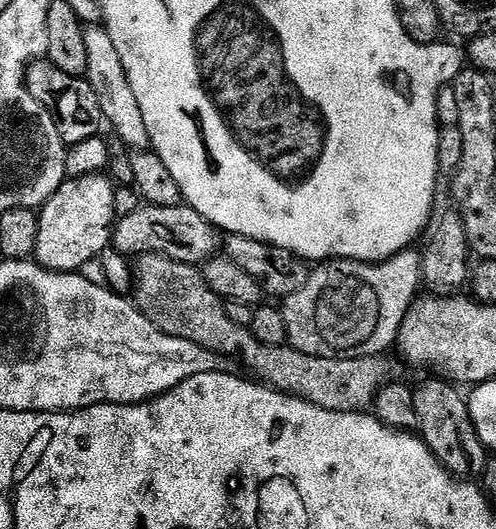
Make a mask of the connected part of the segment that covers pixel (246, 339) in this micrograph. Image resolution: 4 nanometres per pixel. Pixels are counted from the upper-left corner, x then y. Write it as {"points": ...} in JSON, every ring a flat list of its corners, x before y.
{"points":[[146,252,133,261,132,269,132,303,144,318,148,318,148,322,152,322,152,326,156,326,169,336,196,342,196,346,204,346,204,350,229,356,235,365,243,364,255,381,265,384,267,388,273,388,275,392,285,392,287,396,299,396,301,400,306,400,309,404,315,404,329,412,362,412,373,405,376,394,391,379,390,364,382,356,363,356,360,360,333,360,316,358,312,354,304,354,289,346,261,344,250,333,247,325,237,324,232,322,232,318,228,318,223,299,208,288,208,283,195,265,176,262,155,252]]}

